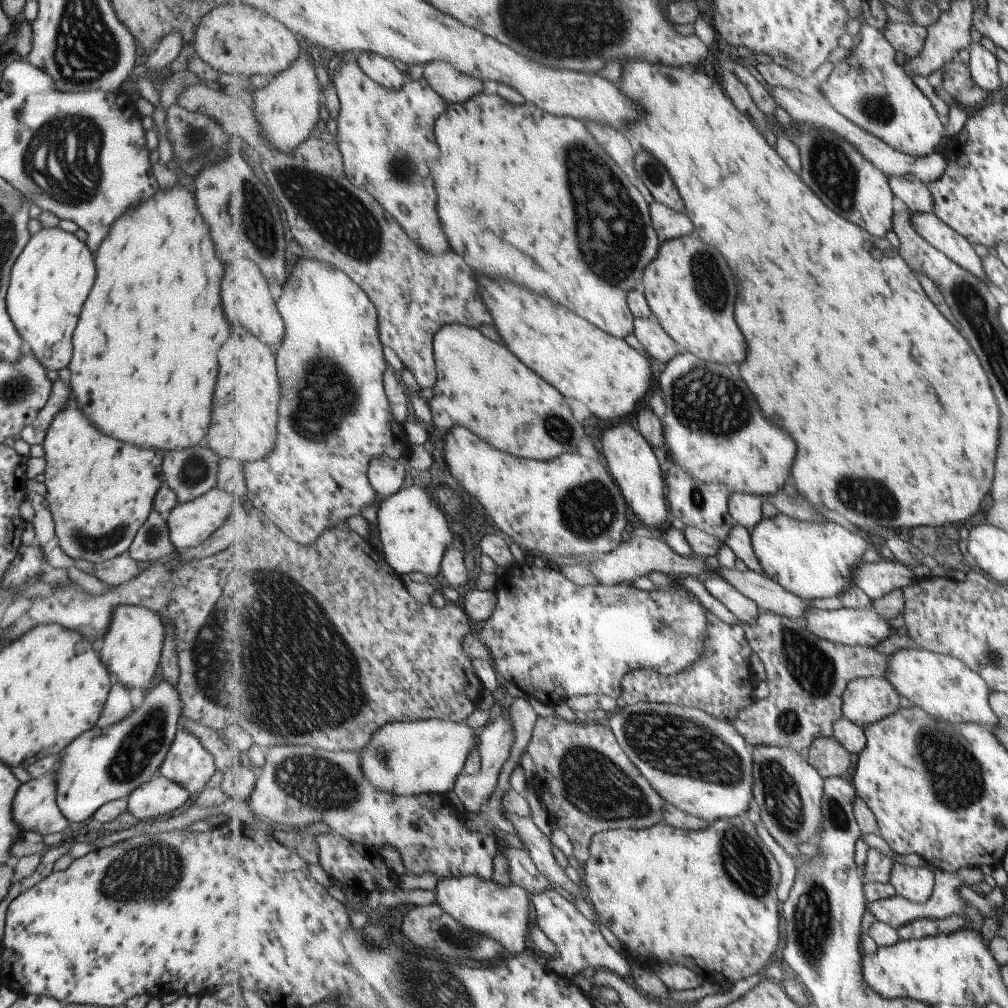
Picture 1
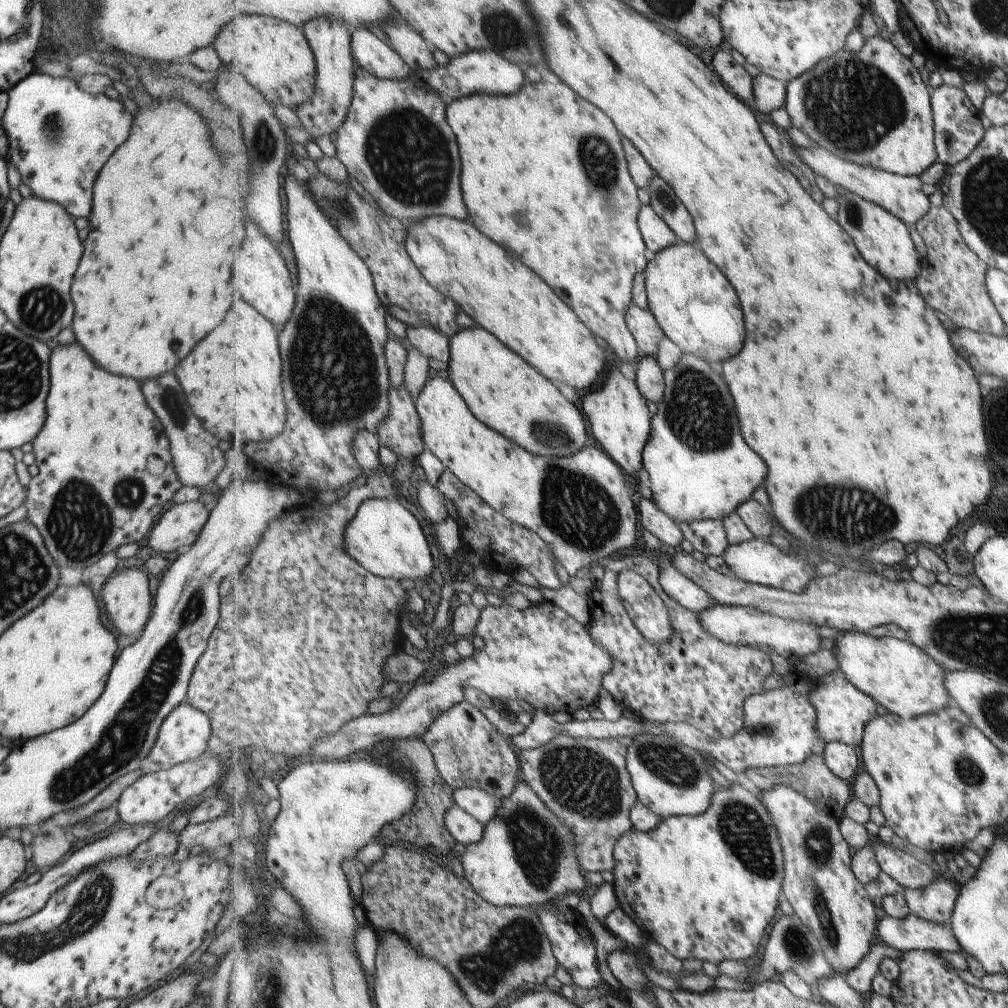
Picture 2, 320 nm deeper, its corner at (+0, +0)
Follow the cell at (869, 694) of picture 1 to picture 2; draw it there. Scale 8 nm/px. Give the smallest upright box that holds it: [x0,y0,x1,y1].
[808,672,877,746]

